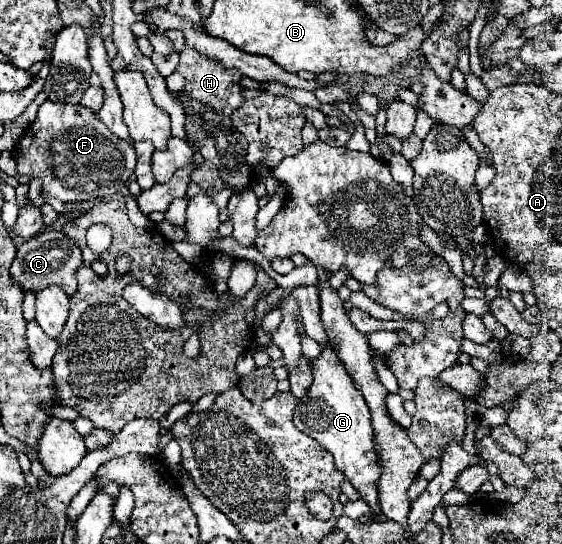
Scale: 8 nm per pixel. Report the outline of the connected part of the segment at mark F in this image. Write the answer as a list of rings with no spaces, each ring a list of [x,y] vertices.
[[[46,100],[38,108],[38,116],[30,126],[32,140],[24,146],[24,152],[16,152],[18,158],[18,174],[20,176],[30,176],[30,178],[40,178],[42,182],[42,196],[46,200],[56,198],[64,204],[78,204],[78,202],[88,202],[88,200],[106,200],[114,198],[120,188],[128,182],[130,174],[134,172],[136,166],[136,152],[130,142],[124,142],[116,138],[90,110],[84,106],[76,104],[56,104]]]

